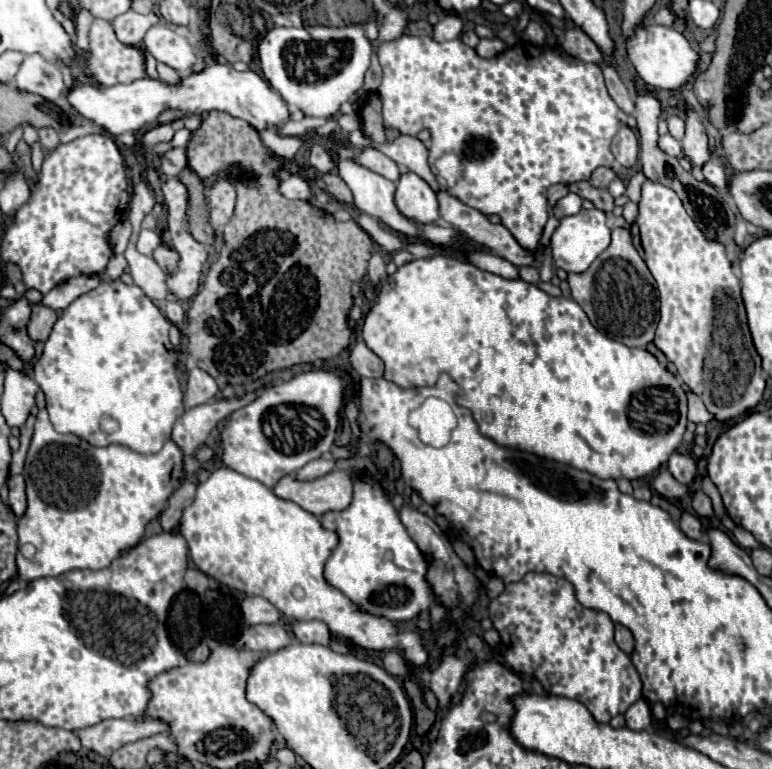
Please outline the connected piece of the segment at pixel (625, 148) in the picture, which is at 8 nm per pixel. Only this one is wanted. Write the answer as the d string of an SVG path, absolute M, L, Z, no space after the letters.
M622 126L616 134L616 138L612 140L612 154L616 158L618 164L622 164L624 168L632 168L638 164L638 136L630 126Z

